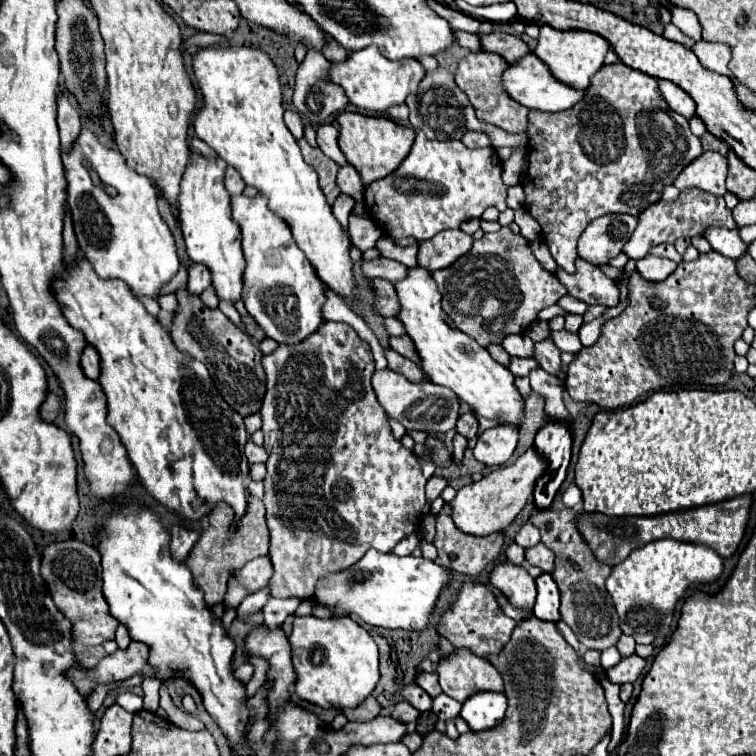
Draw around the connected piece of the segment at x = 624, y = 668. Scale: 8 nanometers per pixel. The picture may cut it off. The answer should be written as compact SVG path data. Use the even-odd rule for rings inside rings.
M634 653L634 655L630 655L630 657L624 657L618 665L610 667L610 669L606 671L606 675L608 675L608 679L610 679L612 683L616 683L616 685L634 683L634 681L638 679L638 675L642 673L644 665L646 665L646 661Z

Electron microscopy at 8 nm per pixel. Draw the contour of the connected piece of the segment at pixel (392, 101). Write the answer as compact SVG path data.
M378 47L348 53L344 63L332 63L330 67L330 79L344 87L350 103L374 113L384 113L394 105L402 105L408 95L418 91L418 83L424 79L424 75L426 71L418 59L390 61L378 51Z

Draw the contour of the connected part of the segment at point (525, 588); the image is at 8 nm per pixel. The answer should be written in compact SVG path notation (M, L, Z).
M502 563L494 567L494 571L490 573L490 583L498 587L516 609L526 609L526 611L534 609L536 583L526 573L526 569Z

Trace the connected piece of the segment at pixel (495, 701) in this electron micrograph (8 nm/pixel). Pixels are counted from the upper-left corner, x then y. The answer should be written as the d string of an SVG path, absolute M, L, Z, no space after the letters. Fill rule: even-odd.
M478 691L478 695L470 695L466 703L462 703L460 717L468 721L474 731L484 731L496 727L506 713L506 695L492 691Z

